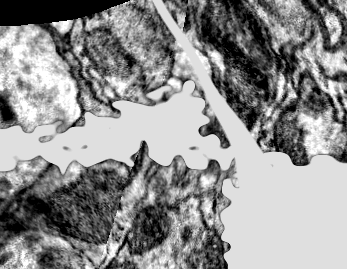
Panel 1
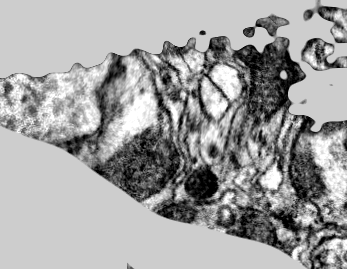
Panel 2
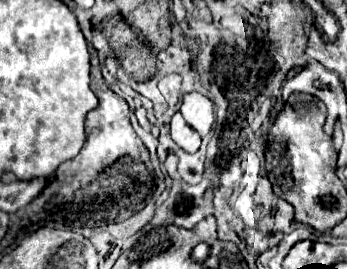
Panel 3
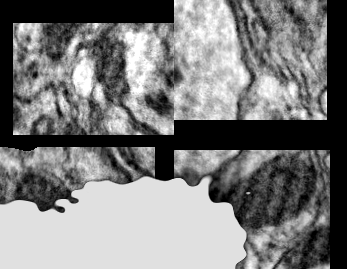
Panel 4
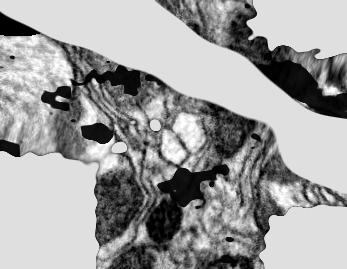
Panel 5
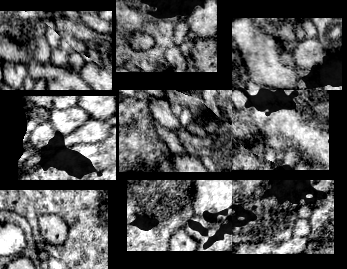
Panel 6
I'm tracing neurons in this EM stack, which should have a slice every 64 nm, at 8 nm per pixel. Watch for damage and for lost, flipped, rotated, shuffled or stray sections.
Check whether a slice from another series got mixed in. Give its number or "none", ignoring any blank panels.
6

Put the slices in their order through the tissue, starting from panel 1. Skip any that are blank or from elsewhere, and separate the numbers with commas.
1, 4, 3, 2, 5

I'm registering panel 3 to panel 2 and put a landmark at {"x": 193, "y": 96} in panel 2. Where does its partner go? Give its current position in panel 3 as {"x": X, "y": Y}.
{"x": 167, "y": 132}

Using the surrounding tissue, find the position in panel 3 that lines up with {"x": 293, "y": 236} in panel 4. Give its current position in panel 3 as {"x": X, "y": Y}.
{"x": 130, "y": 233}

